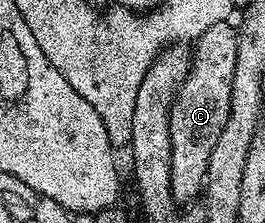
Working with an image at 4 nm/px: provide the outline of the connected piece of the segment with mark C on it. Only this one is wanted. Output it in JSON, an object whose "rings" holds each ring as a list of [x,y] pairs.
{"rings":[[[222,21],[213,23],[213,27],[194,42],[191,70],[175,94],[171,108],[171,194],[176,202],[198,198],[205,188],[209,155],[213,155],[213,147],[231,110],[238,38],[236,26],[231,21]]]}

